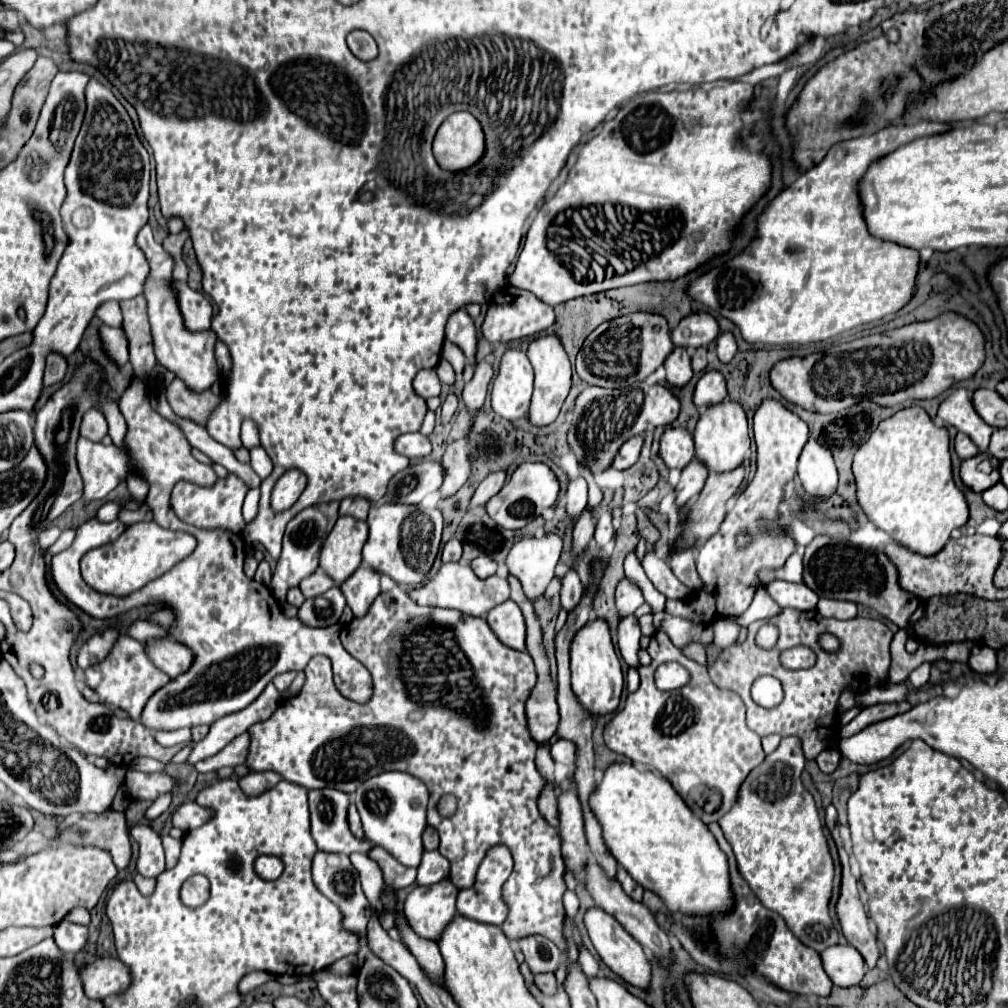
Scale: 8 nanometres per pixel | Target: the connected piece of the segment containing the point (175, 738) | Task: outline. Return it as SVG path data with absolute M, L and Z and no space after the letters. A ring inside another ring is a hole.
M176 729L176 731L156 731L156 741L164 747L170 747L170 745L178 745L182 741L188 741L190 739L190 729Z

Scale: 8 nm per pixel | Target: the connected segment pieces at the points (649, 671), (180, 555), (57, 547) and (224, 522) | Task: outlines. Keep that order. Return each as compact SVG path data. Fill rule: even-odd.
M664 631L652 635L648 653L652 663L640 667L640 689L628 693L624 709L614 713L606 723L604 743L630 761L660 771L700 821L718 821L734 805L738 785L744 781L746 773L766 757L760 737L746 725L742 699L732 691L718 689L710 681L708 671L676 649ZM666 661L682 661L692 673L692 681L678 691L658 691L654 685L654 671Z
M153 521L134 523L127 526L112 543L92 549L82 557L82 577L98 593L128 597L130 593L142 589L146 583L170 571L178 561L190 555L194 547L196 539L188 533L163 529Z
M68 529L68 531L64 531L60 537L58 537L58 541L46 551L46 553L50 553L50 555L56 555L56 553L60 553L60 551L64 551L64 549L68 549L70 545L72 545L72 541L74 541L74 529Z
M230 473L226 479L218 479L218 483L212 485L210 489L190 485L190 483L178 483L174 487L170 503L172 503L174 513L178 513L178 517L190 525L208 527L208 529L210 527L224 527L234 533L240 533L246 527L246 521L242 519L242 503L244 503L246 493L248 493L248 485Z

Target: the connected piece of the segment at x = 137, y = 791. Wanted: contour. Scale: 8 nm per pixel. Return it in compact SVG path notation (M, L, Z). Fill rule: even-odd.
M128 769L126 773L126 787L140 801L154 801L166 791L172 791L174 785L176 781L168 773L142 773L136 769Z

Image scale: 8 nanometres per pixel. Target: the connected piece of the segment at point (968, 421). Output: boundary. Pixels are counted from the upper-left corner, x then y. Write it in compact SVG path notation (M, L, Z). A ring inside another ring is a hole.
M954 389L940 405L938 417L944 419L944 423L956 427L958 431L964 431L984 453L988 449L988 441L992 435L992 427L986 425L982 417L978 417L974 403L972 403L972 393L966 389Z

